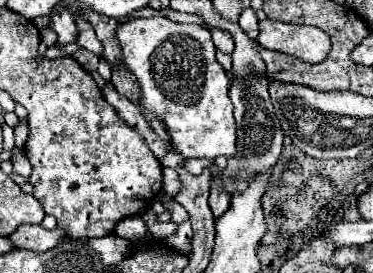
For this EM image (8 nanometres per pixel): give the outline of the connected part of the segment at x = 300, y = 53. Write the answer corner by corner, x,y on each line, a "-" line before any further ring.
273,19
259,21
259,45
269,51
293,55
305,63
321,63
329,51
329,35
317,27
291,25

